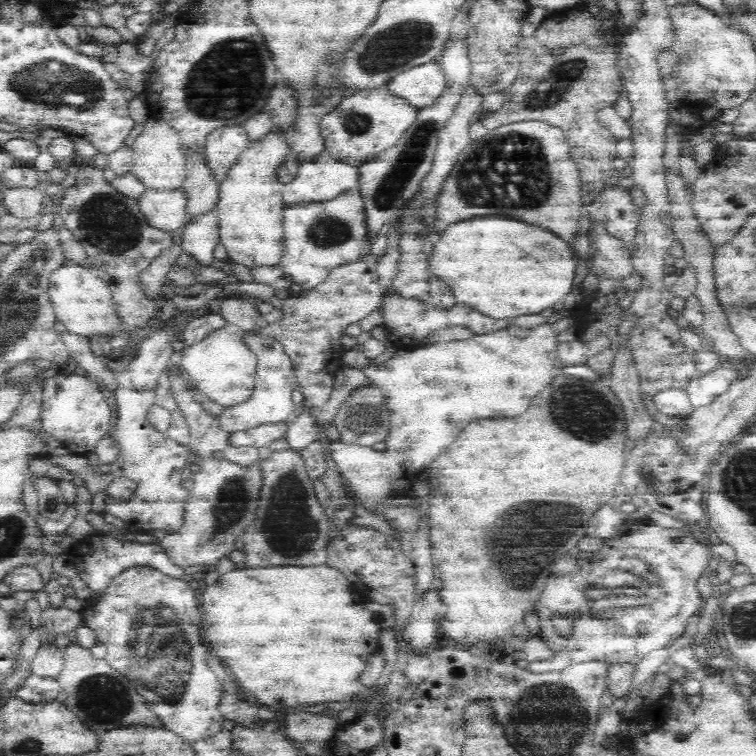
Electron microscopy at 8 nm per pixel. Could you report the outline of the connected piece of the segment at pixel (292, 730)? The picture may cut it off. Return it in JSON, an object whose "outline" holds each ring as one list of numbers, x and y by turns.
{"outline":[[292,712,286,716,284,730,296,742,306,745,328,741,339,727,337,714,308,714,308,712]]}

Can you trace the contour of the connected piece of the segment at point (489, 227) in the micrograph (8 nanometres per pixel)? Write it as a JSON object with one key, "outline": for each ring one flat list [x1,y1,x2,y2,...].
{"outline":[[472,218,448,226,431,244,429,272,452,288,455,301,487,317,513,319,552,308,572,292,576,249,550,230,504,218]]}

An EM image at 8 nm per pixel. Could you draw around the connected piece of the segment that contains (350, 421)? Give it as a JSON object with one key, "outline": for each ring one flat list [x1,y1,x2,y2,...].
{"outline":[[370,384,359,387,349,396,340,406,332,425,339,431,340,442,373,448,377,443,386,441,390,428,389,419,389,409,386,407,382,392]]}

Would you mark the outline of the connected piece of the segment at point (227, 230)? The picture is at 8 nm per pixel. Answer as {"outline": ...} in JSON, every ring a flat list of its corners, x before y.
{"outline":[[272,130,265,137,252,141,249,148,241,154,237,164,230,168,228,176,219,184,219,200,214,208,219,222,219,242,227,250,230,261,249,269,277,265,285,252,282,215,286,206,282,200,283,184,278,180,277,170,290,154,286,143,288,134]]}

